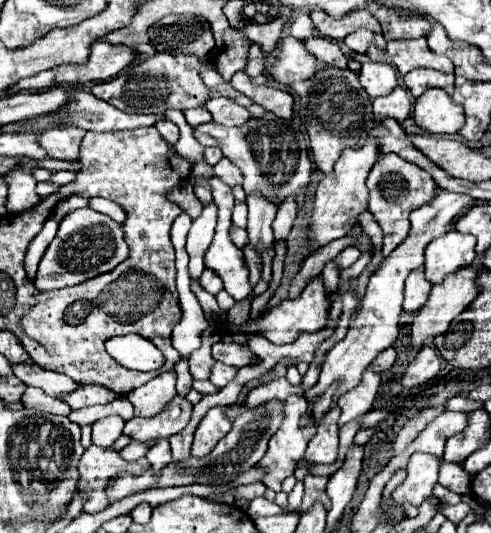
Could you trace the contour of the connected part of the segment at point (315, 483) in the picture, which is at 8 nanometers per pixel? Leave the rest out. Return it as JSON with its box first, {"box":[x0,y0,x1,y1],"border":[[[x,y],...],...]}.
{"box":[301,477,331,511],"border":[[[305,477],[305,495],[303,495],[301,511],[307,511],[315,501],[321,501],[327,511],[331,509],[331,501],[325,493],[325,483],[327,477]]]}

